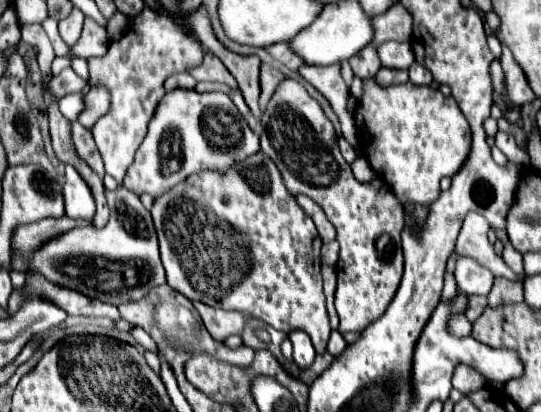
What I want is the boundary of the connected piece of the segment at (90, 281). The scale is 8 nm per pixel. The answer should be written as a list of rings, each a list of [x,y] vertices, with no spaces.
[[[125,187],[107,191],[107,197],[113,197],[107,227],[73,227],[71,231],[45,241],[27,261],[27,271],[39,273],[53,285],[79,291],[85,297],[95,297],[103,303],[121,305],[141,301],[147,291],[165,283],[151,213],[143,207],[139,197],[133,193],[129,195]]]

